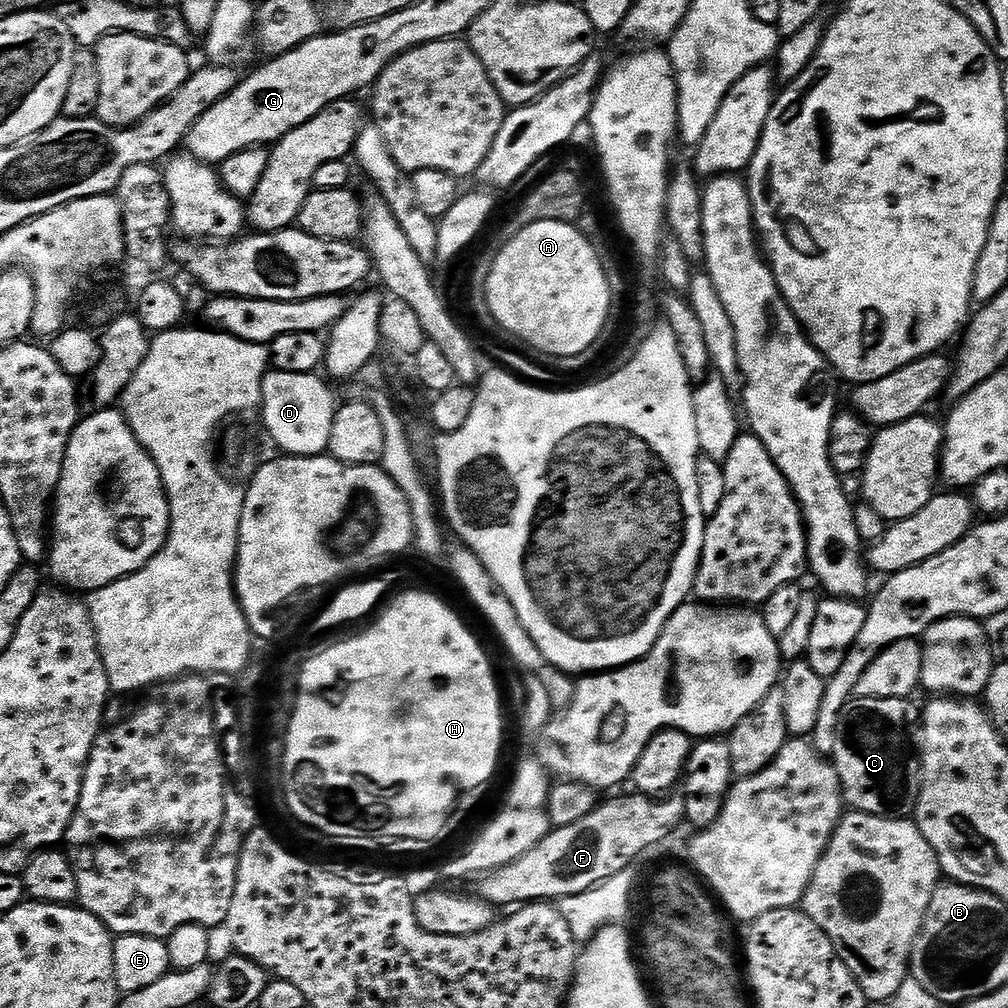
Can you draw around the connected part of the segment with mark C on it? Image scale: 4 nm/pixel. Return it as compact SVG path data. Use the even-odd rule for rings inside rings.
M853 698L842 710L838 722L838 742L831 759L836 766L840 787L849 809L871 816L908 818L915 813L916 799L920 793L920 758L915 743L904 744L908 736L908 723L912 720L912 708L907 699Z

